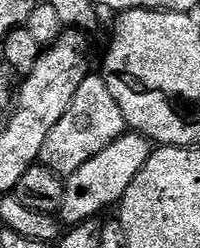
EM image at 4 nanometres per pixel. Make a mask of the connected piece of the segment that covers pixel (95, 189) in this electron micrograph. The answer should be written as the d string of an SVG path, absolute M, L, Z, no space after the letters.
M127 132L121 134L104 152L96 152L88 164L76 168L65 179L64 204L60 211L60 217L67 227L79 226L81 222L88 222L99 217L101 210L109 206L117 207L122 201L124 192L128 192L128 184L136 180L140 168L148 160L152 143L144 134Z

